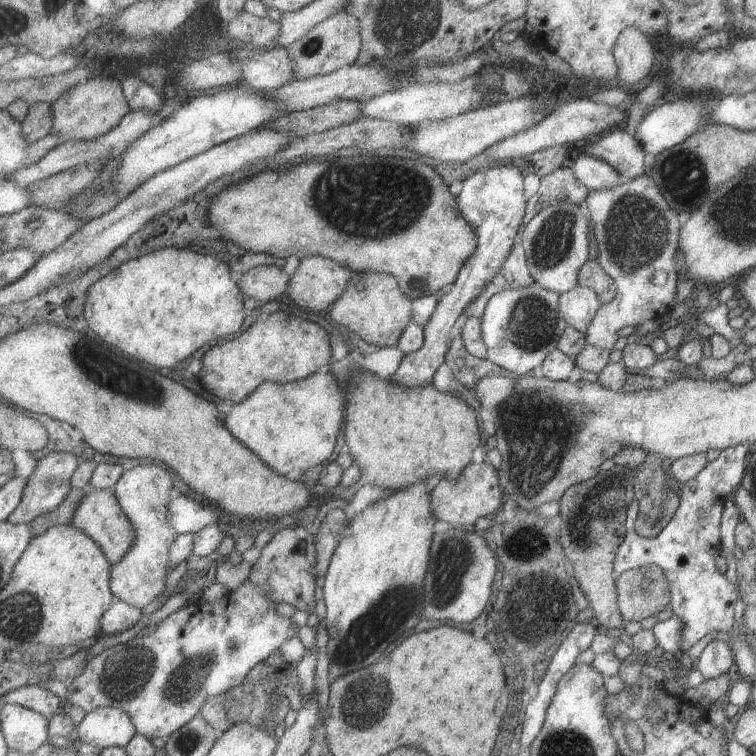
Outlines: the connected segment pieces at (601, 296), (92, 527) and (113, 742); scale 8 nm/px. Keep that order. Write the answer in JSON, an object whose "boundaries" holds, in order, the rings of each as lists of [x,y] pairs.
{"boundaries":[[[[587,260],[579,268],[577,285],[591,288],[600,304],[611,302],[616,294],[613,279],[601,268],[596,260]]],[[[91,488],[91,492],[83,497],[82,503],[79,503],[71,524],[96,540],[113,564],[118,563],[127,551],[133,549],[134,540],[137,539],[134,526],[112,489]]],[[[99,707],[86,713],[77,730],[78,742],[90,744],[100,750],[126,747],[138,733],[131,715],[117,707]]]]}

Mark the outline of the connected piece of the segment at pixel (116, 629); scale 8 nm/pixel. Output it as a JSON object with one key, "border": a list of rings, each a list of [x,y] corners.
{"border":[[[117,599],[103,613],[101,634],[107,636],[125,632],[141,620],[141,615],[142,609]]]}

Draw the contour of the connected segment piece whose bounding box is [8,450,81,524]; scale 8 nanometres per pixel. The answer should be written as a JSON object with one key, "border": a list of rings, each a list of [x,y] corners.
{"border":[[[52,451],[46,457],[38,459],[37,468],[28,478],[22,503],[11,513],[8,520],[12,523],[31,524],[39,515],[55,510],[68,496],[72,488],[72,476],[80,465],[78,451]]]}

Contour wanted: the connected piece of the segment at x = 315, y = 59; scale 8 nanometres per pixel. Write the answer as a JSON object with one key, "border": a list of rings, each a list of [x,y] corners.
{"border":[[[341,10],[312,28],[303,38],[288,46],[296,62],[296,80],[328,75],[340,68],[358,62],[363,46],[362,25],[358,16]]]}

